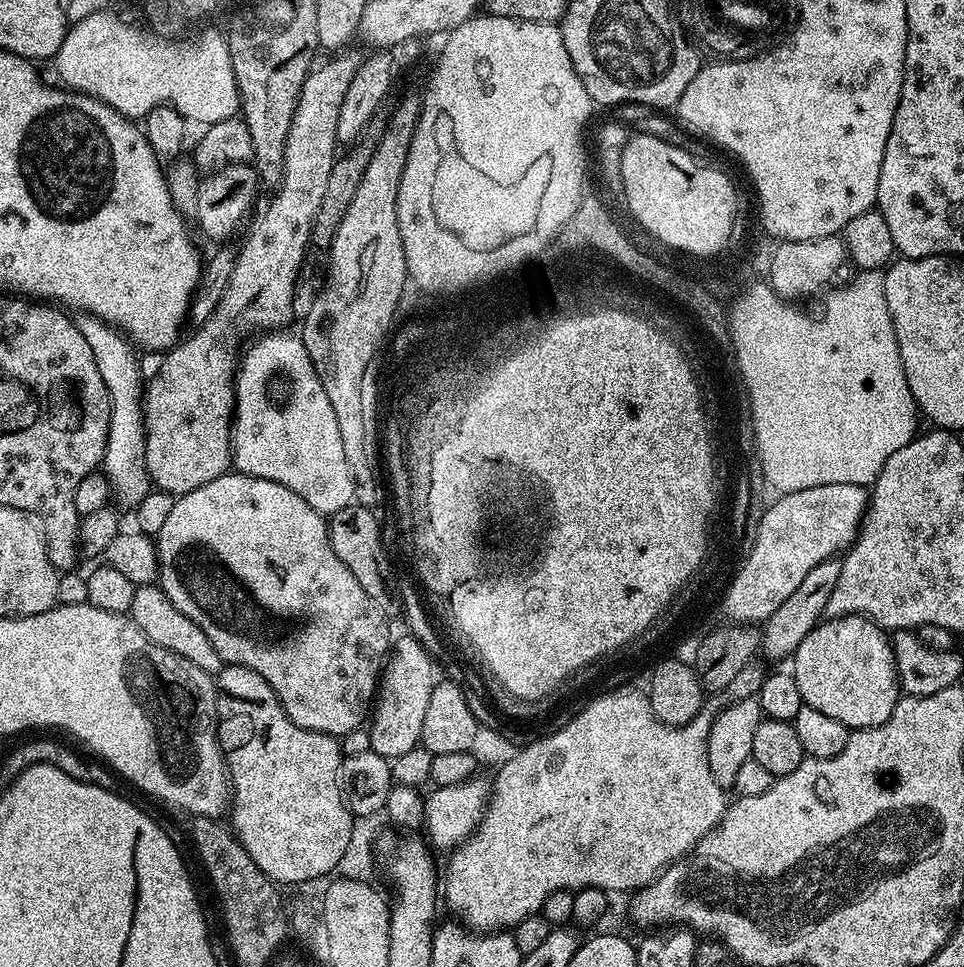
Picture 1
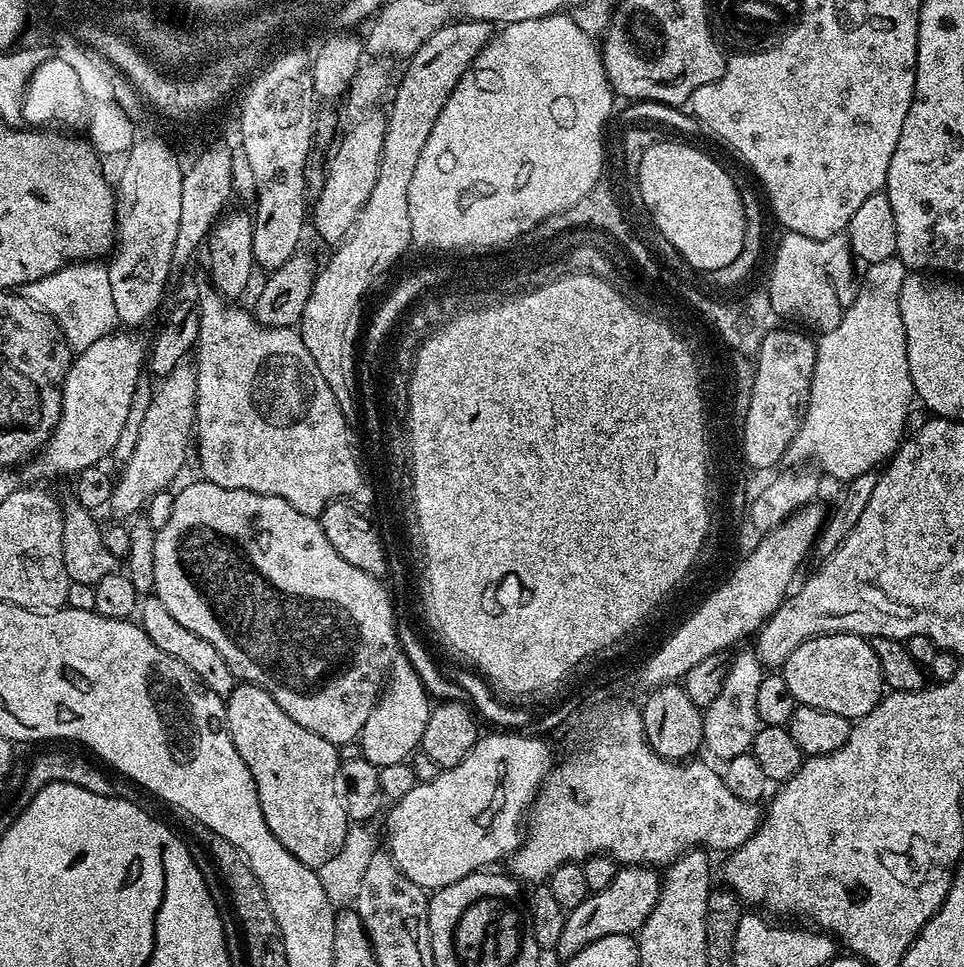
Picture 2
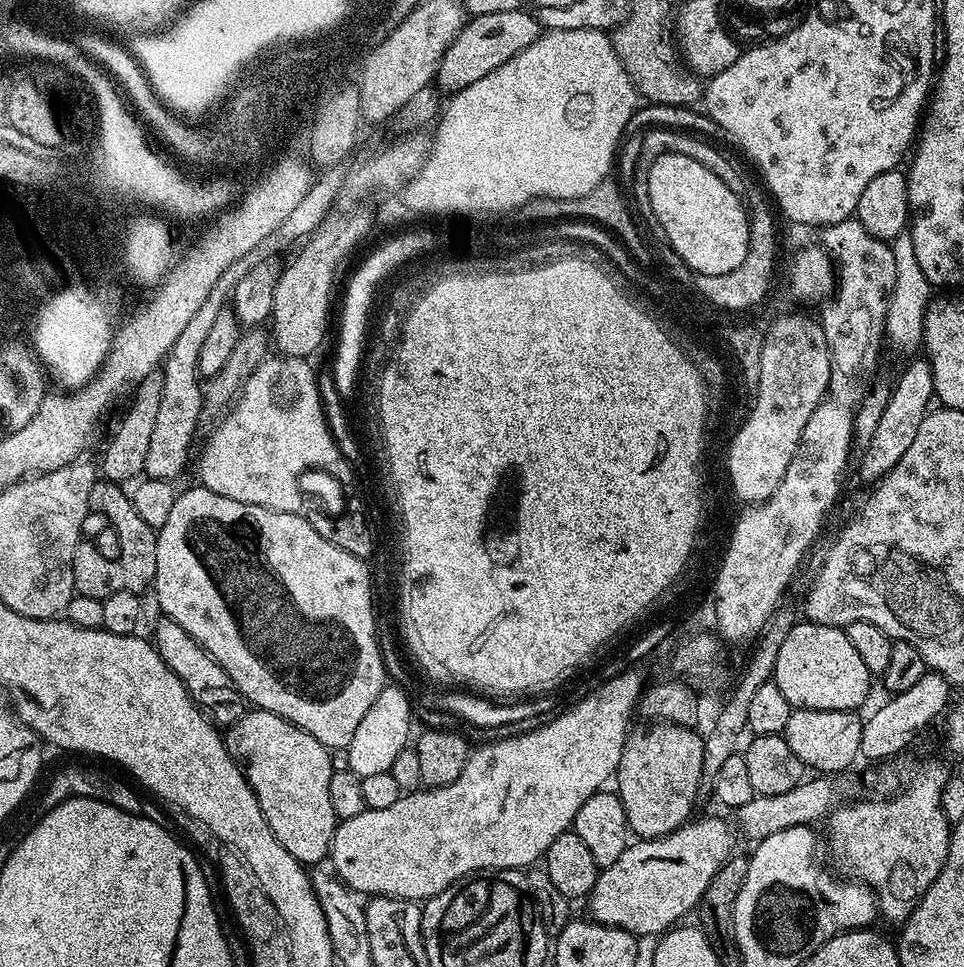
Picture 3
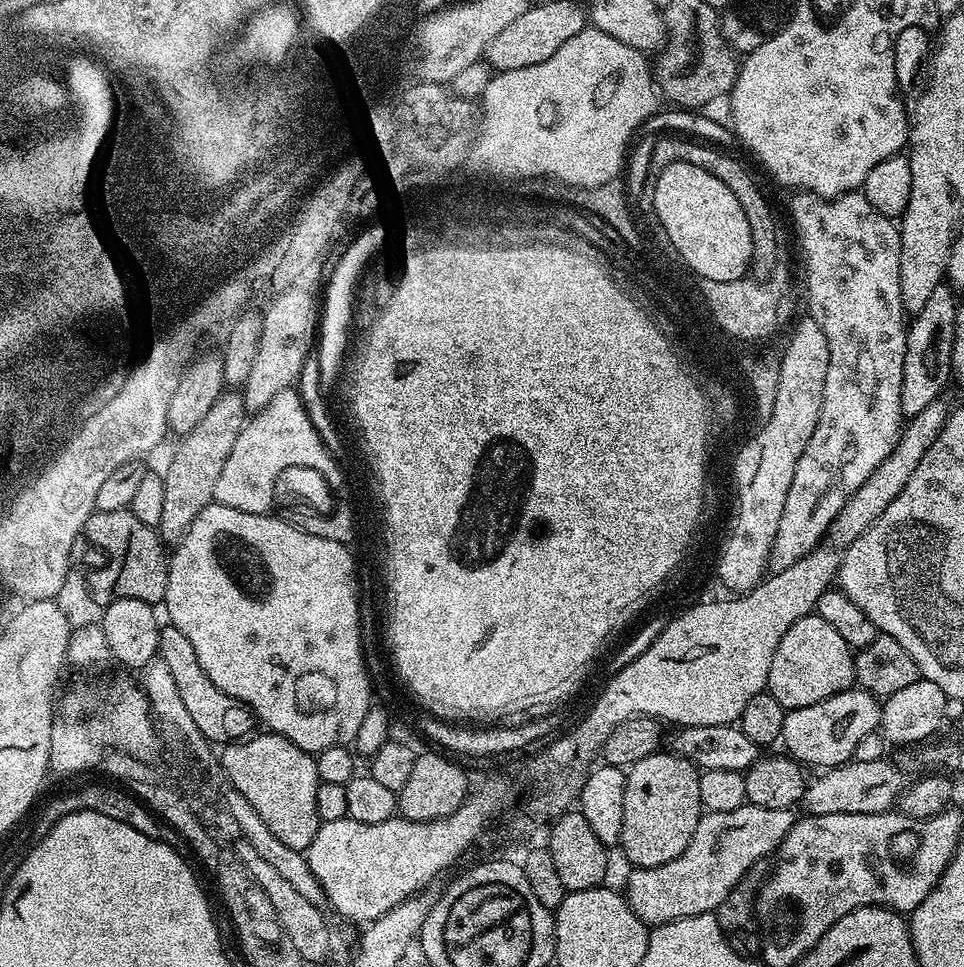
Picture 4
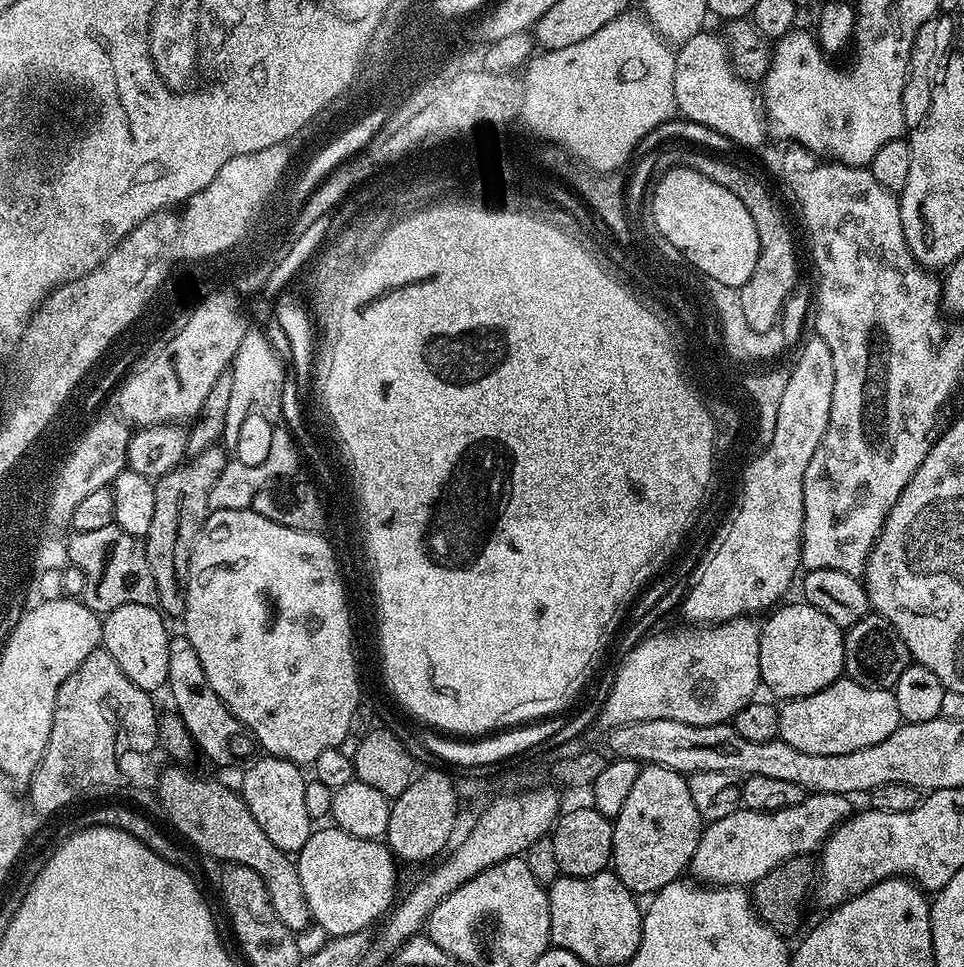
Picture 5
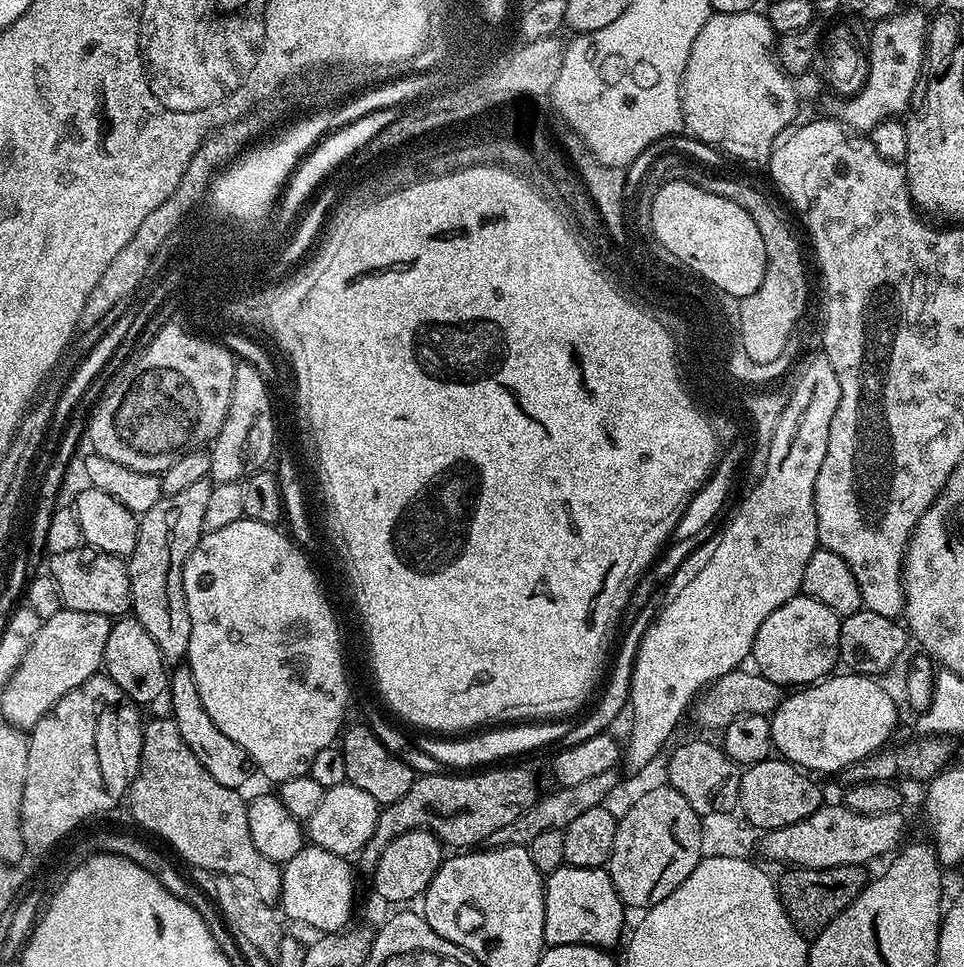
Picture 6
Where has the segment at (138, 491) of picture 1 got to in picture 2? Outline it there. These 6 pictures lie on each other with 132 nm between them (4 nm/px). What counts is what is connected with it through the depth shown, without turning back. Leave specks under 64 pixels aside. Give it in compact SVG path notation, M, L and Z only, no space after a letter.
M73 262L38 282L23 284L18 294L46 314L56 317L62 334L73 350L98 342L103 336L117 331L118 321L114 308L113 291L107 277L107 267L100 262Z

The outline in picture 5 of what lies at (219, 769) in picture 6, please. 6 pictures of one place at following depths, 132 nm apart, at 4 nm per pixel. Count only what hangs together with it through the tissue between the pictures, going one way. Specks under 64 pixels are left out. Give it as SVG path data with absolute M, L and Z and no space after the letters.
M183 634L173 635L170 639L170 670L166 692L172 695L175 715L185 724L193 745L198 750L200 747L201 754L210 763L220 768L232 768L235 764L243 765L251 761L257 755L256 739L248 727L225 706L222 698L214 694L210 682L206 682L206 670L202 670L202 662L198 662L198 653Z

